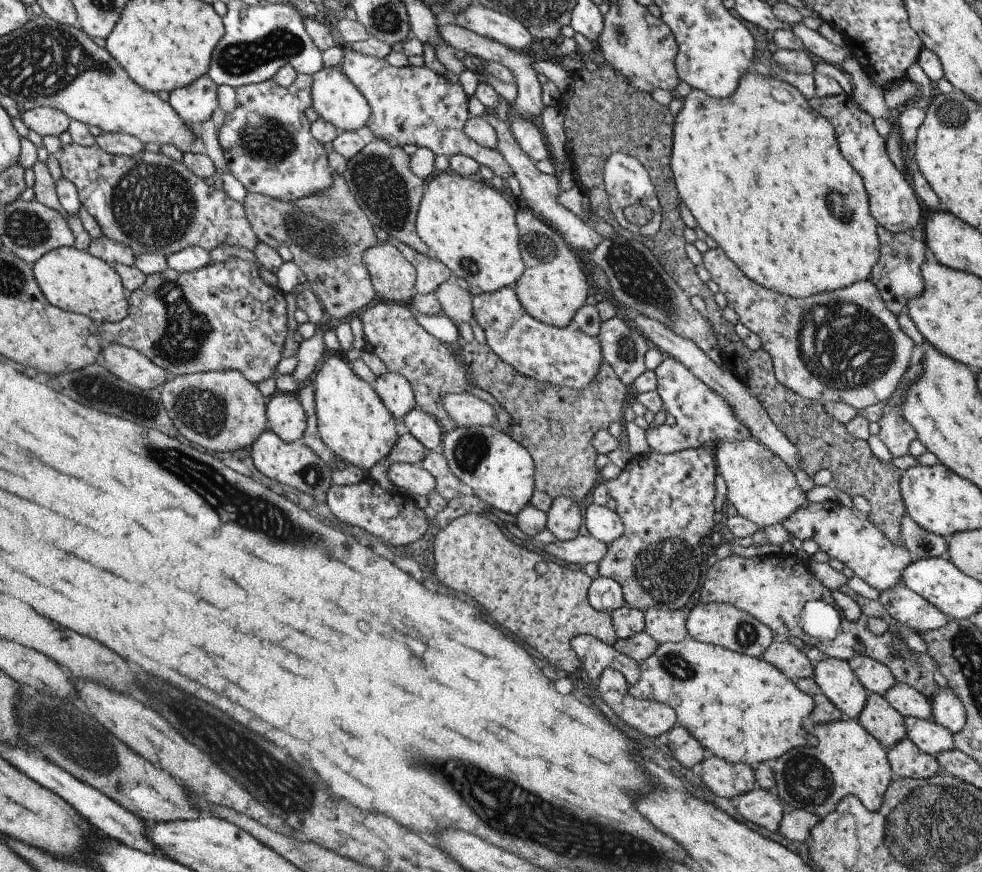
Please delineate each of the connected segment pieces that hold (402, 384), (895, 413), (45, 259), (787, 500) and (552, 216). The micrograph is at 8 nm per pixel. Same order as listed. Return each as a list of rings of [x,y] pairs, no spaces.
[[[387,372],[377,376],[374,384],[378,396],[394,418],[402,418],[417,406],[412,385],[401,374]]]
[[[921,361],[918,364],[909,366],[909,370],[906,376],[904,376],[899,390],[886,403],[883,410],[884,414],[878,422],[880,431],[877,437],[886,445],[893,458],[909,454],[908,448],[910,442],[917,438],[916,431],[909,422],[904,420],[903,415],[899,411],[899,406],[901,405],[907,386],[912,381],[915,381],[915,378],[921,373],[922,369]]]
[[[74,246],[51,250],[32,265],[32,270],[40,290],[52,306],[89,316],[101,323],[122,321],[130,312],[129,293],[120,282],[118,271],[87,250],[81,251]]]
[[[756,439],[725,440],[714,445],[713,449],[717,472],[726,482],[729,502],[740,515],[757,524],[760,530],[789,518],[789,514],[808,502],[806,493],[796,483],[796,471]]]
[[[486,109],[486,113],[482,116],[497,134],[497,149],[502,153],[506,162],[511,166],[513,174],[518,179],[522,191],[522,202],[527,202],[526,206],[534,211],[542,220],[548,222],[554,227],[567,242],[568,246],[575,250],[579,257],[579,250],[585,250],[587,253],[592,252],[597,244],[600,244],[604,239],[590,225],[587,225],[581,218],[578,218],[573,212],[558,204],[557,196],[560,194],[560,183],[558,174],[549,175],[542,173],[537,167],[536,162],[532,160],[528,154],[520,148],[516,142],[510,124],[503,122],[497,115],[496,109]]]

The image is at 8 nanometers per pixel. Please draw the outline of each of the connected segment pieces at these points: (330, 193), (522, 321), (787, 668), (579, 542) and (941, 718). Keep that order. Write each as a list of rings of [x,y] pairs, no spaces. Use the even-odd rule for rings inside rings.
[[[333,172],[333,181],[325,191],[295,201],[281,201],[267,195],[247,193],[244,199],[244,210],[248,222],[251,222],[252,230],[260,241],[275,249],[286,246],[291,250],[293,261],[306,274],[311,290],[319,298],[328,316],[338,320],[349,320],[351,316],[359,314],[374,300],[375,287],[364,258],[367,250],[378,243],[378,238],[374,234],[374,224],[352,196],[341,174]]]
[[[514,286],[473,297],[473,316],[482,326],[488,346],[520,374],[554,387],[581,389],[596,376],[603,359],[597,337],[584,334],[574,324],[553,327],[530,316],[518,300]]]
[[[778,639],[768,646],[762,658],[779,668],[788,678],[797,682],[800,679],[813,678],[815,666],[808,656],[786,639]]]
[[[578,535],[569,541],[557,541],[549,545],[540,545],[542,550],[568,562],[584,566],[588,563],[597,563],[607,553],[608,545],[592,535]]]
[[[941,686],[939,693],[931,700],[931,707],[931,718],[950,729],[953,734],[964,728],[966,709],[956,691],[950,687]]]

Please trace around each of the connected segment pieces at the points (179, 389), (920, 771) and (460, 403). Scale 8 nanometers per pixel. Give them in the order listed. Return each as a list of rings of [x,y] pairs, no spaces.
[[[210,371],[169,377],[160,387],[174,426],[194,444],[212,452],[250,448],[266,431],[266,400],[240,371]]]
[[[907,736],[886,751],[894,778],[927,779],[941,771],[936,756],[922,752]]]
[[[466,391],[445,394],[441,403],[456,426],[468,428],[497,425],[496,412],[493,407]]]

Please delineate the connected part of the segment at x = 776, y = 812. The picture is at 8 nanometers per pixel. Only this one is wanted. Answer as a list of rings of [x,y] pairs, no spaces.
[[[757,787],[731,801],[746,820],[764,826],[770,832],[779,830],[784,808],[787,807],[779,794]]]

